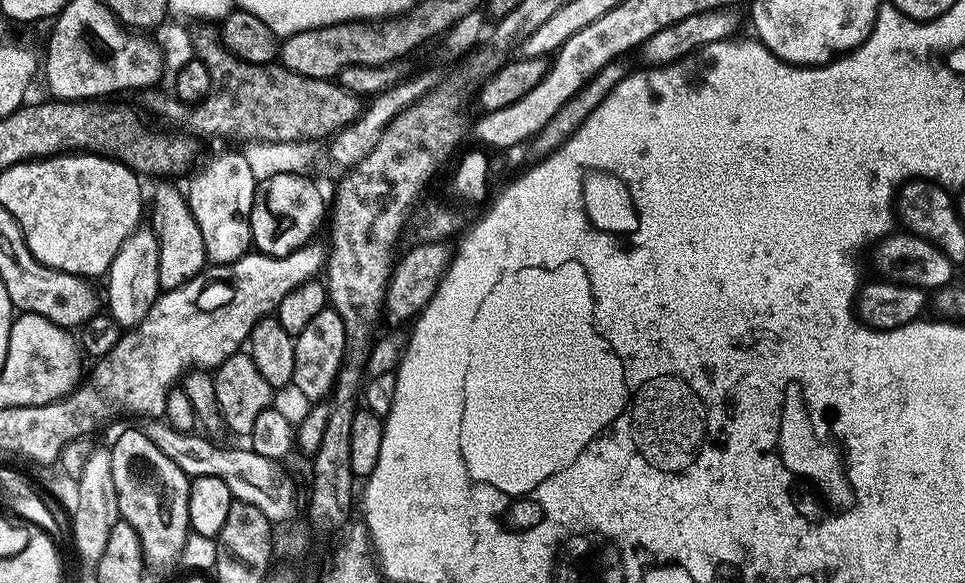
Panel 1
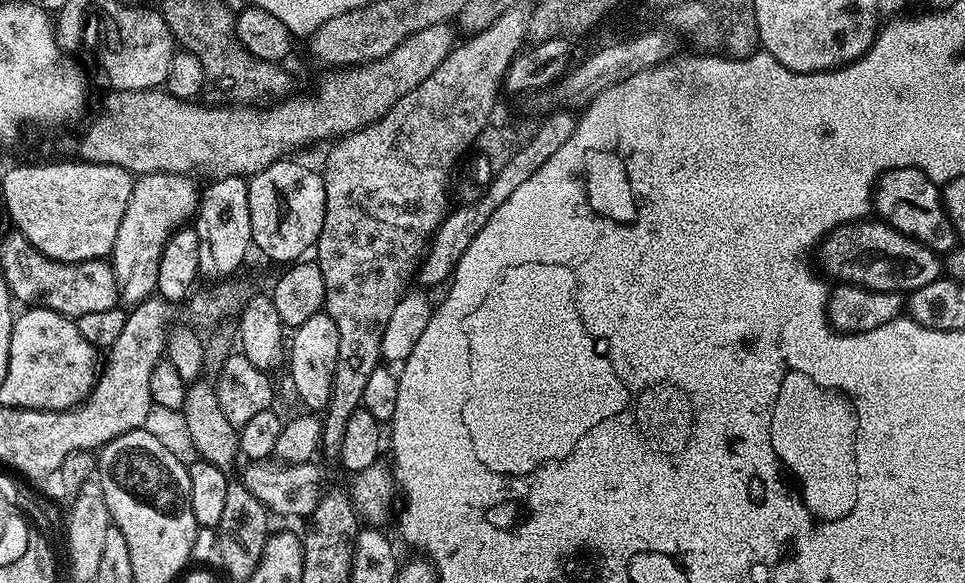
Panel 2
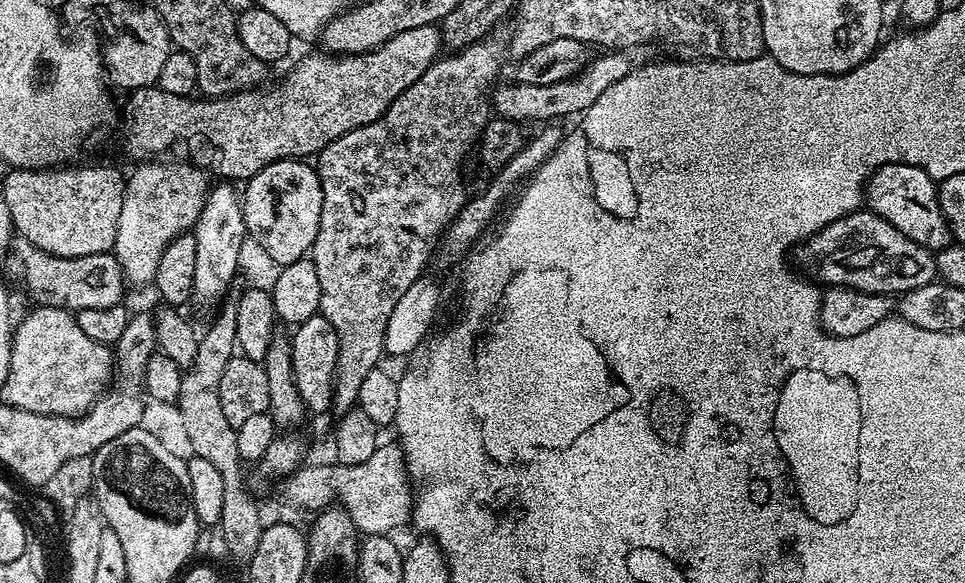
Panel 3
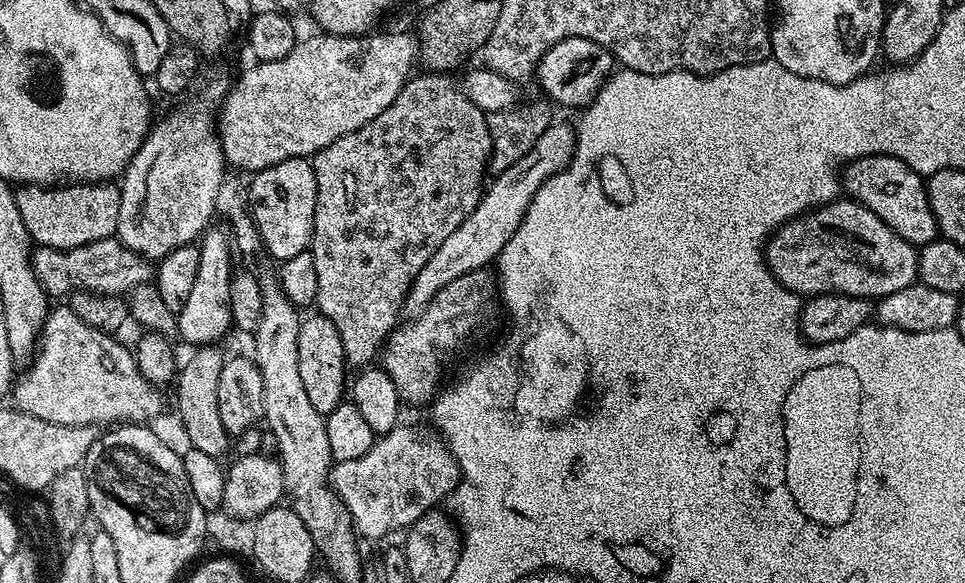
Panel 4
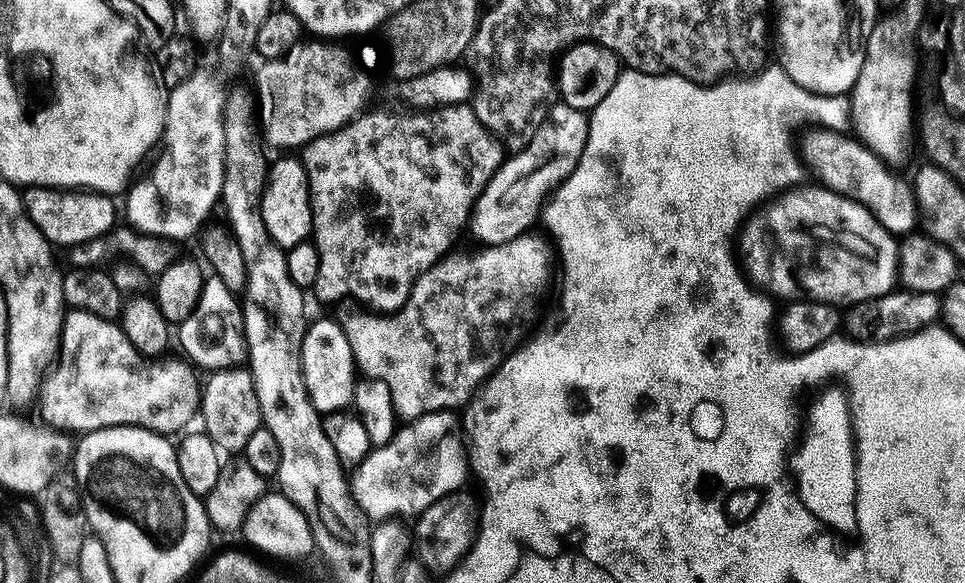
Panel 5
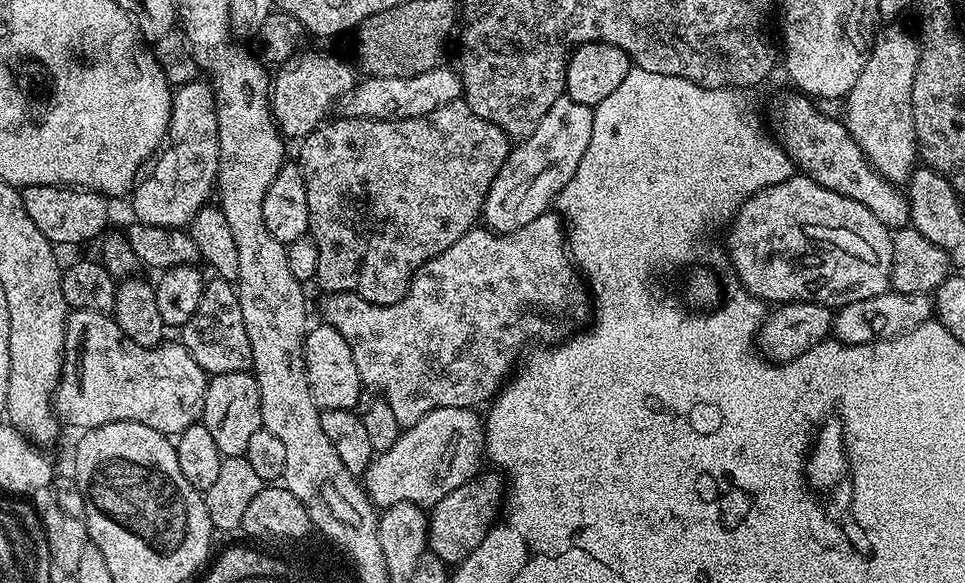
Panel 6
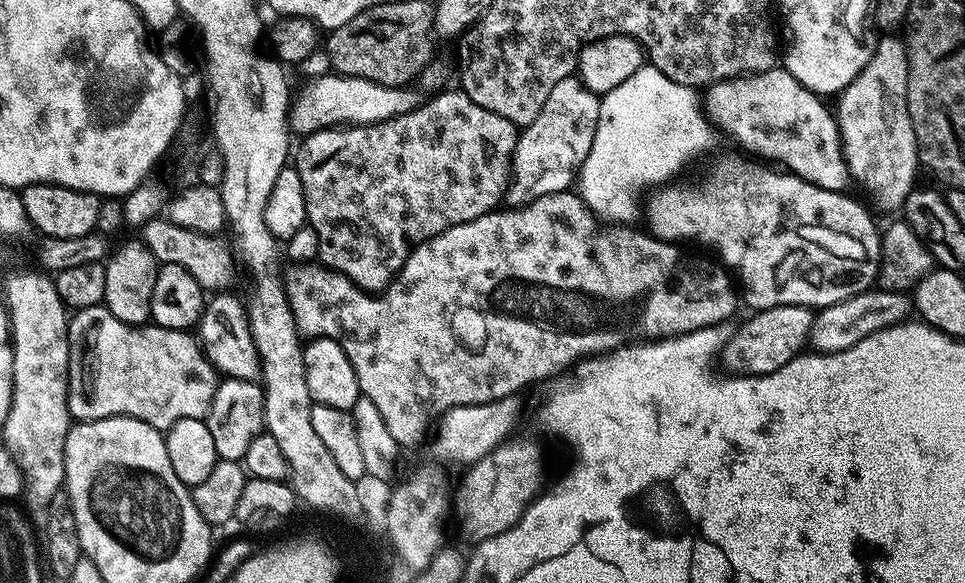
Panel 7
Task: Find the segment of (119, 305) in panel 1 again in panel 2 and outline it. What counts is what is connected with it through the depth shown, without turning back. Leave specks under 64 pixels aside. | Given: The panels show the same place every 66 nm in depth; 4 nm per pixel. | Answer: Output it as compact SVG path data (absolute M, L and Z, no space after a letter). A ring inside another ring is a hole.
M155 172L139 177L133 183L130 202L110 253L112 273L116 275L116 294L121 305L141 304L156 292L162 250L176 228L193 219L198 207L198 188L196 192L195 186L188 180L191 179L187 175Z

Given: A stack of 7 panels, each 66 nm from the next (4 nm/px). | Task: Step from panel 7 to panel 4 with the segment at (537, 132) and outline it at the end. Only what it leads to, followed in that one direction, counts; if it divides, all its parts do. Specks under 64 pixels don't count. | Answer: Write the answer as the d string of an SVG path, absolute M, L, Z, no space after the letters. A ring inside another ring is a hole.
M550 124L527 154L512 163L507 170L497 173L493 177L494 182L491 181L481 195L478 206L442 242L439 249L430 256L429 262L415 276L405 300L405 311L418 314L433 300L442 286L493 263L505 248L506 242L514 236L514 231L518 230L537 190L572 160L575 144L576 133L572 126Z

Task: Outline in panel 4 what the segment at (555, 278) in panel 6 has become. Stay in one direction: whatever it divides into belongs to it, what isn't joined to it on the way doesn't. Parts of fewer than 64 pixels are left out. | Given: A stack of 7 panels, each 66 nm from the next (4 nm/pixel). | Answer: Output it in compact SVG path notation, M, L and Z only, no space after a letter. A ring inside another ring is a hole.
M484 270L470 272L442 286L433 300L411 317L409 324L401 323L387 338L382 348L382 366L394 378L394 386L405 405L427 405L441 391L444 359L475 330L480 311L494 296L493 277L486 273Z

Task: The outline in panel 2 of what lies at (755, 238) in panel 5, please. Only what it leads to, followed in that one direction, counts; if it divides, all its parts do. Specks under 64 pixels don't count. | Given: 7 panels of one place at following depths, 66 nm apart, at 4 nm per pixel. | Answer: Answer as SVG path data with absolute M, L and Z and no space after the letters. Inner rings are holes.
M857 222L837 229L823 241L824 264L832 276L837 276L837 281L850 284L859 284L862 288L878 290L879 292L903 292L911 294L916 292L926 282L941 279L942 260L935 252L931 252L925 244L919 244L914 238L903 236L898 230L883 222L868 224Z

